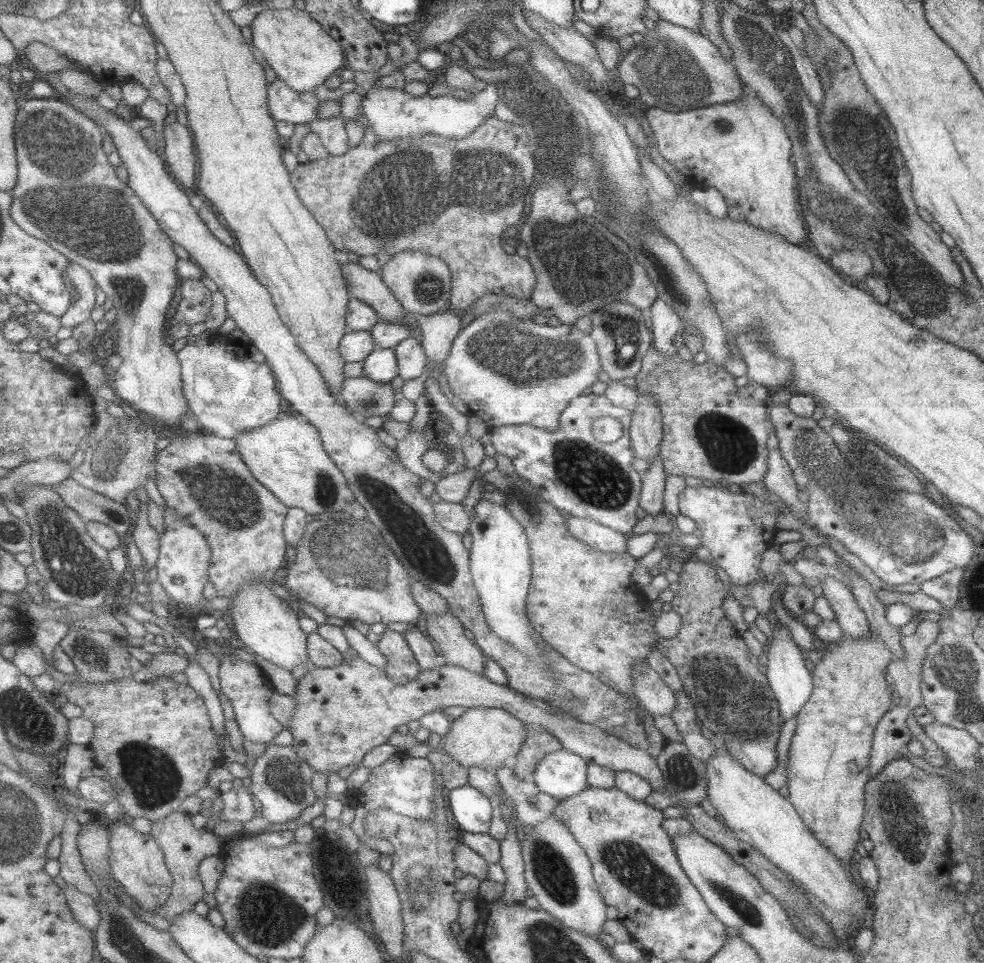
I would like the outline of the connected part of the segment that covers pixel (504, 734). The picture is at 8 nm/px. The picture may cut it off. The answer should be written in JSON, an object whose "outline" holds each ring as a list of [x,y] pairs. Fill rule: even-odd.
{"outline":[[[475,707],[453,720],[453,726],[448,734],[442,735],[440,744],[433,749],[449,753],[461,765],[468,769],[477,766],[485,770],[496,770],[505,767],[509,758],[518,758],[527,740],[526,723],[517,718],[511,711],[497,707]]]}

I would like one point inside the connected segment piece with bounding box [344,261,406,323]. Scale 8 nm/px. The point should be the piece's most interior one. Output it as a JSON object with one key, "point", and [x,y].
{"point":[369,286]}

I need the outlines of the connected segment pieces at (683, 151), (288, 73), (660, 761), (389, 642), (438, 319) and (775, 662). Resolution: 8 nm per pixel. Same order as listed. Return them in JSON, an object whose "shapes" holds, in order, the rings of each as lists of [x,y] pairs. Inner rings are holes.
{"shapes":[[[[746,90],[739,100],[679,113],[655,107],[643,109],[659,156],[674,166],[692,188],[713,188],[719,191],[726,202],[726,214],[729,218],[775,233],[791,244],[806,245],[806,226],[797,204],[797,182],[791,163],[791,140],[782,123],[764,103],[759,100],[759,96]]],[[[265,8],[256,15],[250,26],[255,47],[263,53],[277,77],[293,90],[314,93],[333,74],[348,67],[344,48],[305,8]]],[[[666,742],[661,749],[656,760],[657,768],[661,770],[665,787],[663,791],[651,791],[647,800],[643,803],[652,806],[656,810],[662,811],[667,806],[673,804],[681,804],[681,800],[689,802],[689,804],[699,804],[707,798],[707,777],[705,777],[705,763],[697,760],[689,754],[687,747],[681,742]]],[[[386,629],[375,645],[387,655],[388,668],[385,673],[393,683],[406,686],[422,674],[416,654],[403,633]]],[[[446,309],[435,314],[414,313],[412,316],[413,324],[419,325],[422,332],[422,345],[429,361],[436,365],[445,364],[455,339],[462,332],[461,313]]],[[[772,618],[771,621],[771,643],[764,648],[767,658],[767,671],[765,676],[769,683],[769,688],[773,691],[773,697],[777,699],[779,705],[779,717],[786,722],[787,719],[796,715],[801,706],[810,697],[812,691],[812,677],[809,670],[805,668],[805,651],[791,639],[787,627],[781,625],[778,620]]]]}

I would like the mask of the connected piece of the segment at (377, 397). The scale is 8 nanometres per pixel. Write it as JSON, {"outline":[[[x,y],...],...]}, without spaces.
{"outline":[[[367,376],[347,377],[338,398],[363,423],[369,416],[390,414],[398,403],[395,393],[390,382],[377,382]]]}

